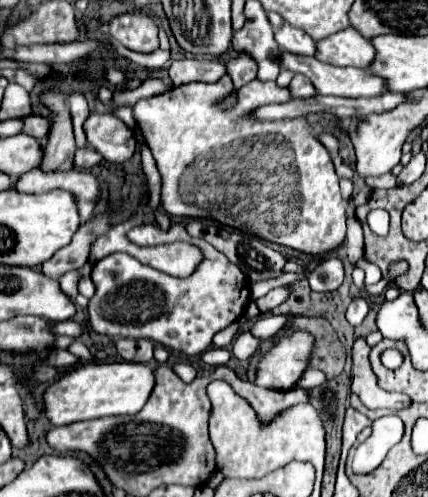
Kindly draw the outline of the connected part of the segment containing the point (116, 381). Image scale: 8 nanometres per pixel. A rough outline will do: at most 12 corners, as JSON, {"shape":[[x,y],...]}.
{"shape":[[89,362],[53,382],[53,426],[133,416],[155,386],[135,362]]}

